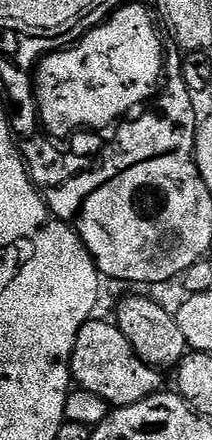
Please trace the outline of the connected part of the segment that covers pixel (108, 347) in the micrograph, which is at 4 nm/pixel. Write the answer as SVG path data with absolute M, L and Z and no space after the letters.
M90 319L79 331L73 352L73 380L78 386L109 401L110 406L134 405L162 388L162 374L153 369L127 343L127 335L112 320Z

